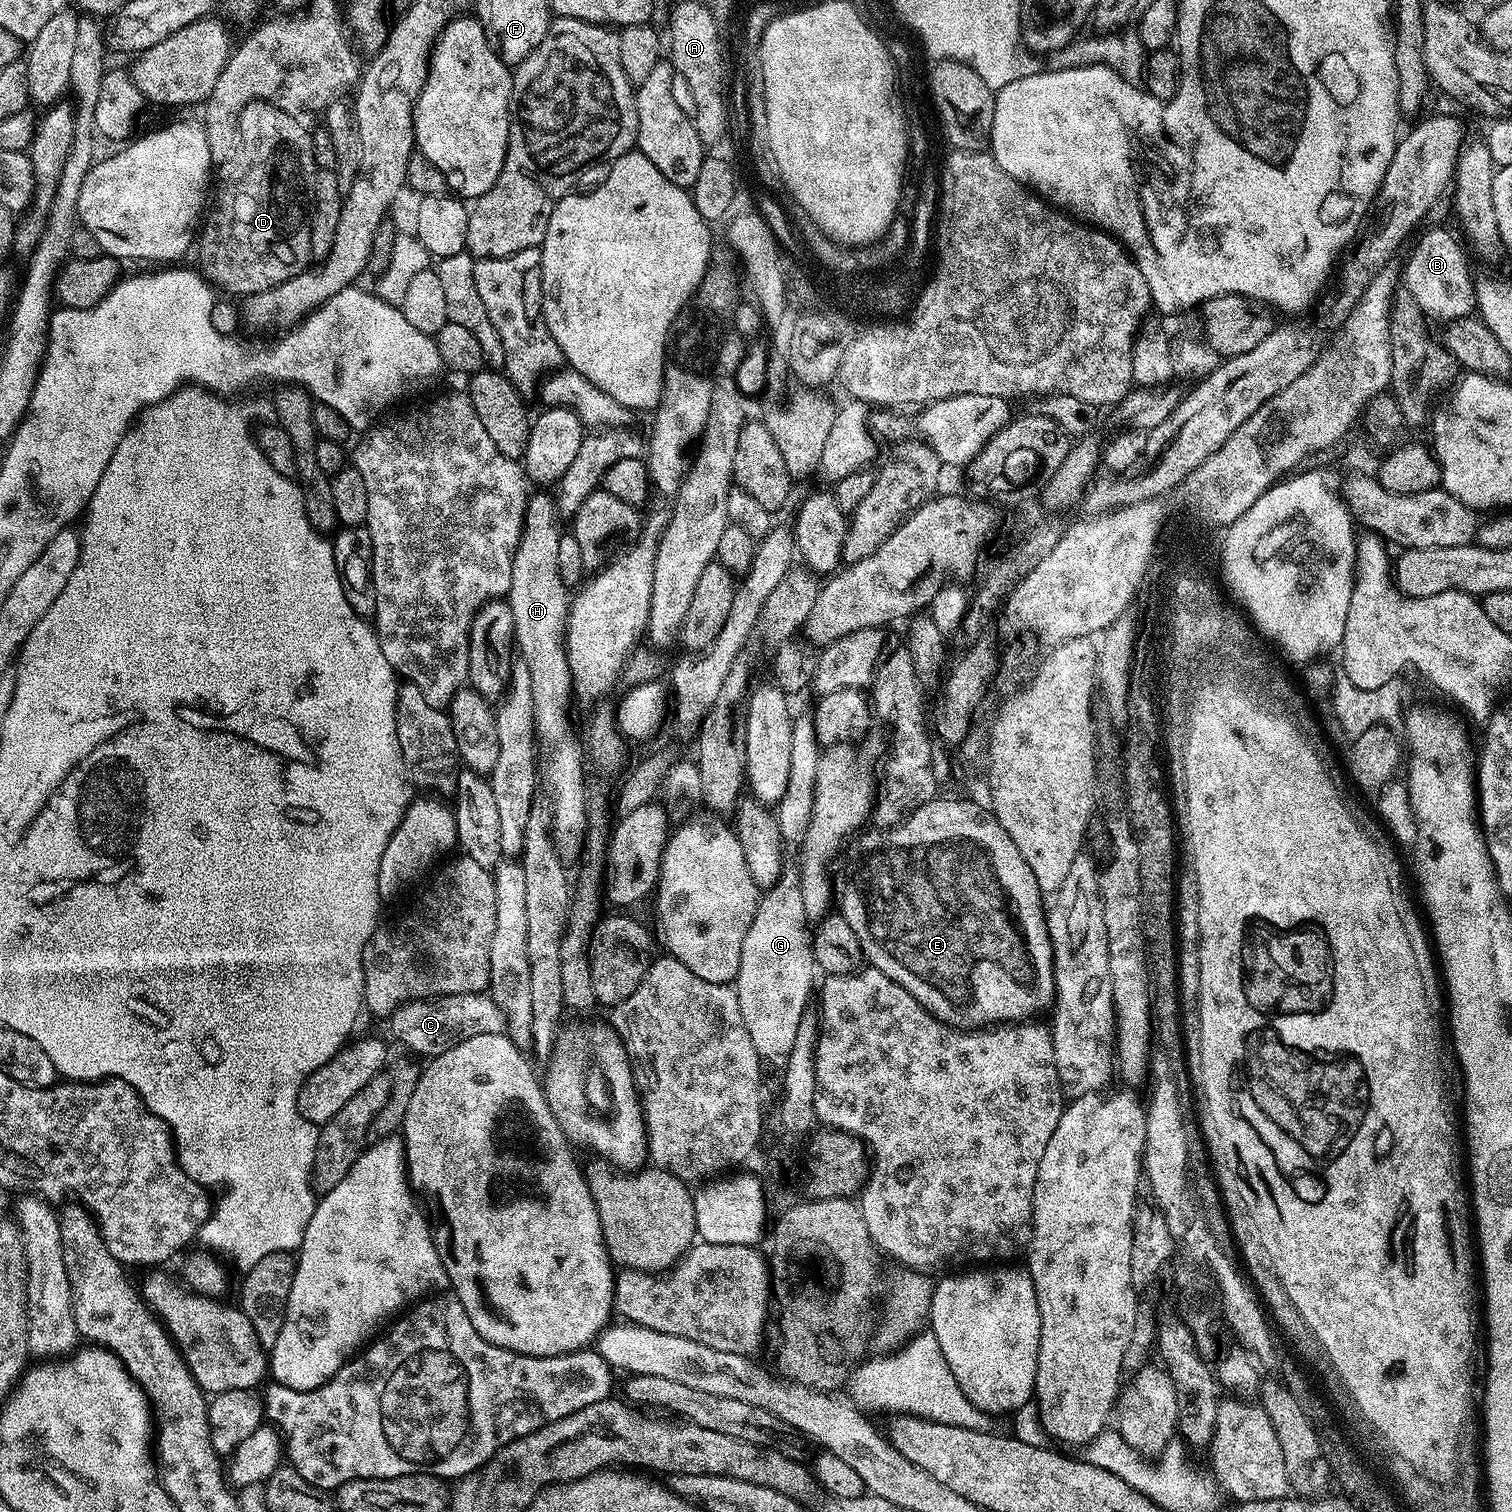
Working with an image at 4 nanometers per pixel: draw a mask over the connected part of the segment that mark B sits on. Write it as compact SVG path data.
M1427 228L1415 237L1416 245L1413 246L1408 261L1402 264L1403 287L1414 294L1414 302L1418 302L1429 321L1459 322L1464 317L1471 317L1476 308L1474 272L1468 269L1464 248L1456 241L1454 233L1447 232L1444 228Z

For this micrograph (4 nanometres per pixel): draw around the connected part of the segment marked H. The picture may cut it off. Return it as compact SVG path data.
M536 490L540 492L532 492L529 495L527 503L524 506L524 529L520 535L520 541L516 547L516 553L514 554L514 570L510 574L510 590L507 594L507 601L509 606L512 607L512 613L514 614L514 630L516 631L516 643L518 647L519 657L522 659L523 664L530 670L530 682L532 683L532 704L536 707L536 727L542 733L545 732L548 736L556 736L560 732L560 727L564 724L564 711L568 708L568 699L573 699L574 693L572 691L572 671L568 665L568 651L564 649L564 631L568 625L568 605L570 603L570 588L564 584L561 575L558 572L558 544L559 538L562 533L561 517L558 515L558 509L556 507L556 501L551 495L547 496L547 491Z

